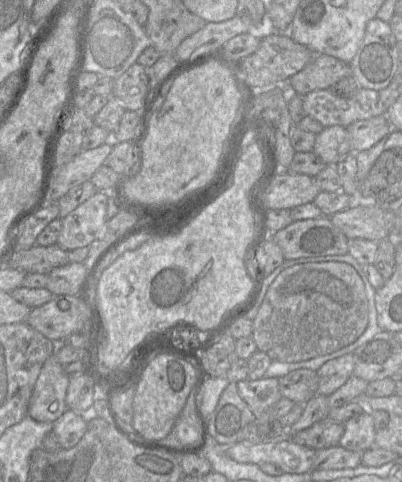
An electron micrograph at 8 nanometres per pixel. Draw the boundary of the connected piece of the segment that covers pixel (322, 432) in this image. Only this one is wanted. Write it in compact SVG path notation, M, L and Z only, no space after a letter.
M328 417L293 435L292 440L314 450L339 445L344 434L344 423L333 421Z

